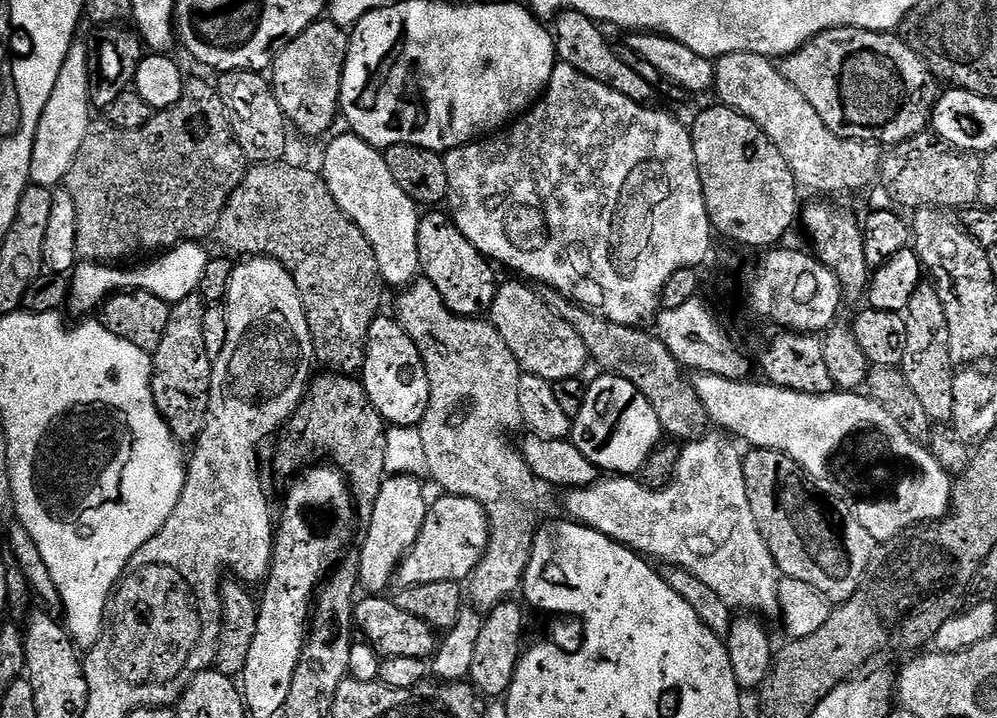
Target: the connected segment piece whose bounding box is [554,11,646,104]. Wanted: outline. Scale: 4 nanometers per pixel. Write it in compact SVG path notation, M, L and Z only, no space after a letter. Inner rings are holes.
M565 11L555 17L554 23L556 23L556 28L554 27L556 55L563 63L574 66L574 70L618 90L618 94L626 94L630 102L645 103L644 80L639 74L634 74L634 70L626 66L626 62L622 62L619 51L615 47L612 49L611 42L604 37L605 29L601 25L586 18L586 14Z

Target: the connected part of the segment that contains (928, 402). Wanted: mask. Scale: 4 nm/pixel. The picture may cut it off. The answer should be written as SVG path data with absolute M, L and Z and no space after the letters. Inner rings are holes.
M921 282L918 290L914 290L914 298L910 298L906 319L908 337L902 365L904 377L906 382L910 382L910 390L918 394L918 402L922 402L922 407L933 422L947 425L954 414L954 361L944 303L931 283Z

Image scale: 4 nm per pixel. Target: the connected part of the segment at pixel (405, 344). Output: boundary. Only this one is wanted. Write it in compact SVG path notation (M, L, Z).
M377 316L368 331L362 369L364 392L368 395L368 403L376 407L378 414L389 425L414 428L422 423L428 409L430 382L418 346L410 334L406 334L400 321L388 316Z

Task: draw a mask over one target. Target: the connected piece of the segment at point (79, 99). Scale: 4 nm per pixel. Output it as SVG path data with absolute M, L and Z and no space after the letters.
M87 62L64 64L62 74L54 86L54 94L50 94L50 102L46 102L46 110L42 110L42 118L38 122L34 154L30 162L31 183L55 189L67 181L70 166L74 166L74 158L78 158L82 142L86 142L88 127L94 123L92 115L94 109L90 98L90 66Z

